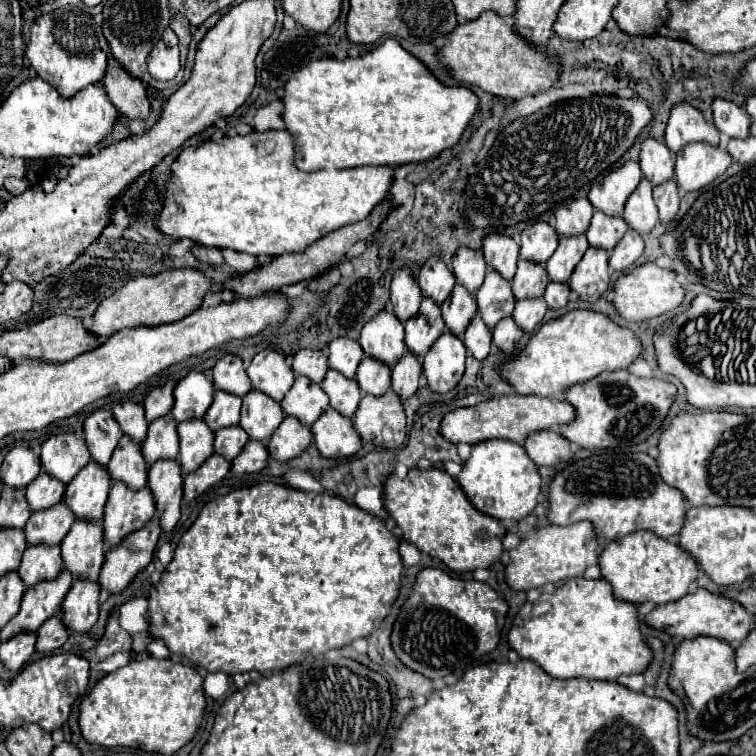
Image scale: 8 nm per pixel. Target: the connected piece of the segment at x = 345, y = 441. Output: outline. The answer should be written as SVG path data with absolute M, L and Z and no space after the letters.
M329 407L311 427L315 445L323 457L351 457L361 449L361 437L353 427L349 417L341 417L333 407Z

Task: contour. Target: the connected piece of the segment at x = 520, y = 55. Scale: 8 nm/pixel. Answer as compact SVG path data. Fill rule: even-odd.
M485 11L481 17L457 25L457 29L447 35L437 57L457 81L513 101L549 89L559 77L557 63L547 61L543 51L537 51L529 41L523 41L523 37L519 37L513 27L493 11Z

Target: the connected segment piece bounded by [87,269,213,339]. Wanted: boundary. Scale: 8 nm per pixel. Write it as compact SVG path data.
M169 269L169 271L161 271L159 275L131 279L121 289L117 289L111 297L99 303L99 307L93 313L93 321L87 329L99 339L107 339L113 333L127 327L141 327L141 325L151 327L151 325L173 323L197 311L211 285L213 281L197 269Z

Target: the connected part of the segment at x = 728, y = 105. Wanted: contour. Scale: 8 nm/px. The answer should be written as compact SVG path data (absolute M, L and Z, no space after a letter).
M713 99L711 109L713 109L715 127L719 131L727 133L729 137L739 137L739 139L749 137L751 117L743 107L739 107L737 103L729 99Z

